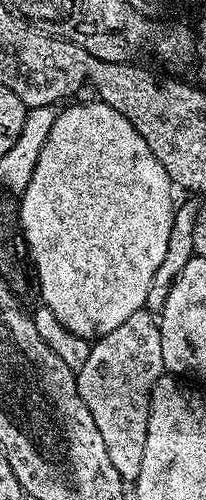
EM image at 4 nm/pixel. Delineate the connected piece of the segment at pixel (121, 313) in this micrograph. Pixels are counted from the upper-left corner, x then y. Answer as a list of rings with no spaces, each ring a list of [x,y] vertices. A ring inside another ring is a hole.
[[[100,99],[92,100],[78,100],[76,103],[66,104],[64,106],[66,109],[62,108],[58,112],[55,123],[51,125],[51,135],[47,135],[47,143],[43,143],[43,151],[39,151],[39,163],[35,163],[35,175],[31,175],[31,183],[27,183],[24,193],[19,197],[21,226],[25,232],[25,242],[29,244],[29,255],[35,270],[35,285],[39,290],[39,297],[41,293],[43,305],[54,313],[65,328],[86,339],[96,339],[115,331],[119,323],[126,321],[130,315],[135,315],[135,311],[145,308],[147,291],[151,288],[151,278],[155,276],[159,263],[163,263],[163,254],[167,251],[167,239],[171,239],[175,208],[173,180],[167,175],[167,171],[163,171],[163,163],[159,163],[155,155],[151,155],[151,147],[147,147],[143,135],[139,135],[139,131],[135,131],[135,127],[131,127],[131,123],[127,123],[127,119],[123,119],[123,115],[115,111],[115,107]]]

